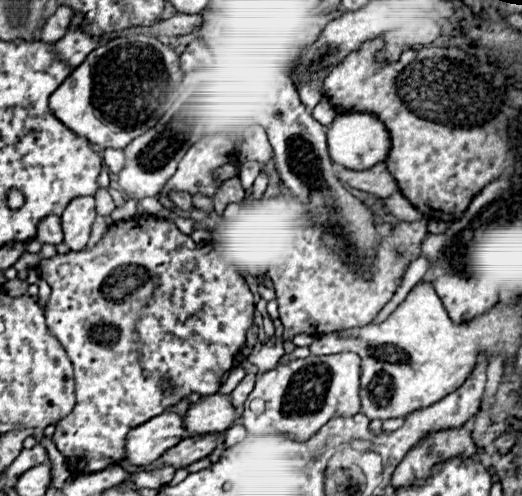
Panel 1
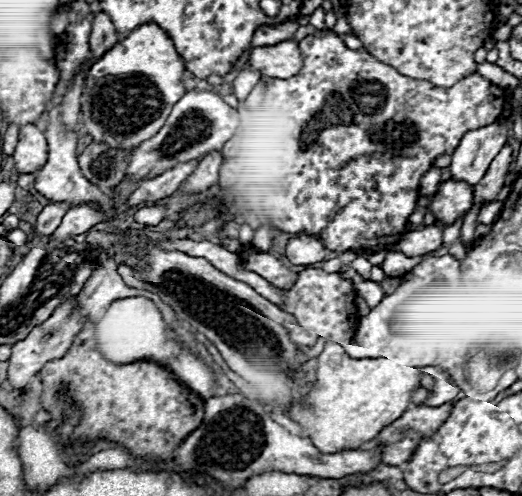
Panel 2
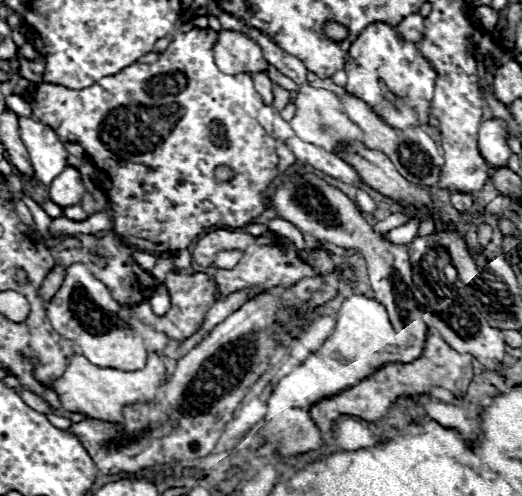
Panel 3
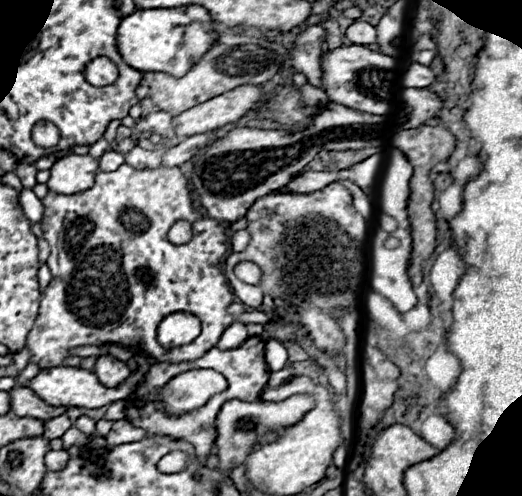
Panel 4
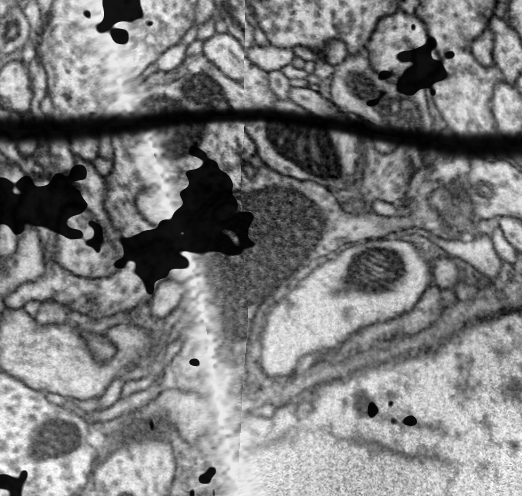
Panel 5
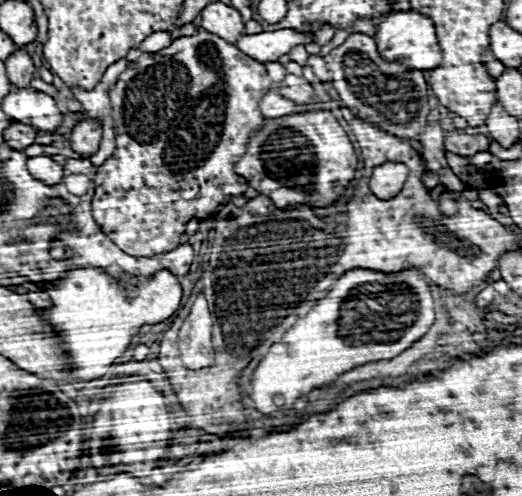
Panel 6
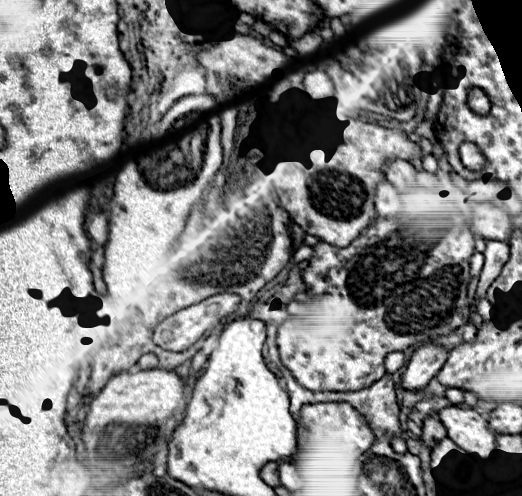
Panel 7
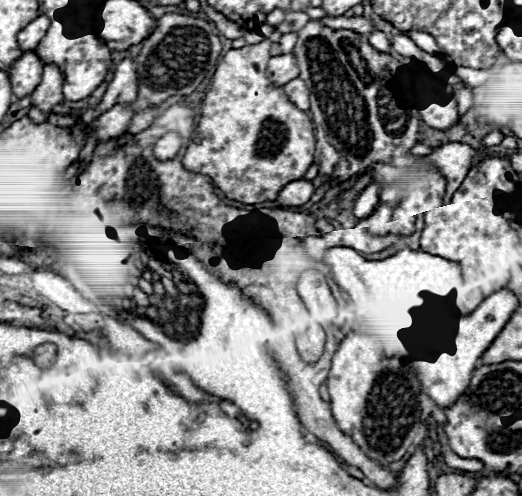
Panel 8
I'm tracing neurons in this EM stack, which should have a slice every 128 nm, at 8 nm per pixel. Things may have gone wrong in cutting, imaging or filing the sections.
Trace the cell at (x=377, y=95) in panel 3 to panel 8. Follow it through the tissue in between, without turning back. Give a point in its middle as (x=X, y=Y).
(x=120, y=21)

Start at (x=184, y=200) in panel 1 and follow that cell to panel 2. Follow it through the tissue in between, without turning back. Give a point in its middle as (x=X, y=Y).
(x=230, y=150)

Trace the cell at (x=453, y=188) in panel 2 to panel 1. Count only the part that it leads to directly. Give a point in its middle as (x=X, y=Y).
(x=214, y=412)

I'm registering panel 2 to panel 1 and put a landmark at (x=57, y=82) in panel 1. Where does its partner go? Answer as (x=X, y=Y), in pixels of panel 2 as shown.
(x=129, y=35)

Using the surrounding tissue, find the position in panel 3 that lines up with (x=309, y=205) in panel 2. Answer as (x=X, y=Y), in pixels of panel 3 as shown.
(x=214, y=209)

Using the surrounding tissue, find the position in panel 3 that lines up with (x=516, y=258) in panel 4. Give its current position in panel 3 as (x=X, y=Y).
(x=382, y=482)

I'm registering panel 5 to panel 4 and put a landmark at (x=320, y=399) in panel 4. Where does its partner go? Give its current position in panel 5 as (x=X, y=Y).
(x=151, y=364)

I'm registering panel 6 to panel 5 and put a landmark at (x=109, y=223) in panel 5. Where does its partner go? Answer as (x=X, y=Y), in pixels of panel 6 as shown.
(x=106, y=220)

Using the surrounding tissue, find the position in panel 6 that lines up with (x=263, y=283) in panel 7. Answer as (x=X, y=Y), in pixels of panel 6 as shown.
(x=213, y=244)

